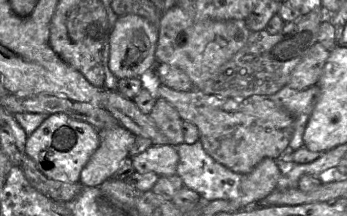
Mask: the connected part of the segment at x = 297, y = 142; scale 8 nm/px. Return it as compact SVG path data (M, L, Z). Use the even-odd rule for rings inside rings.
M286 84L278 92L268 96L275 104L286 110L292 116L294 122L293 136L290 139L289 146L280 157L288 156L304 146L303 134L318 93L317 84L304 90L293 89Z

